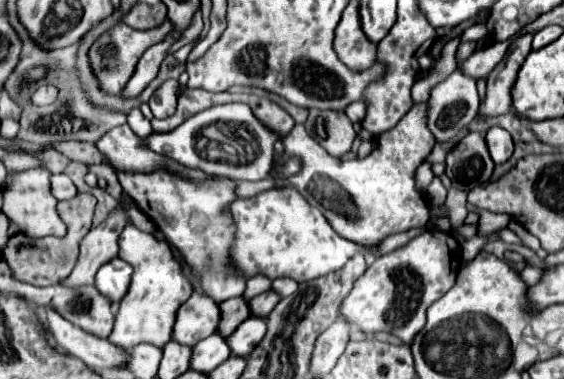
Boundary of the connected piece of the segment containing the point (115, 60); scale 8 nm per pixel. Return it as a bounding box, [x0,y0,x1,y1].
[90,20,172,94]

